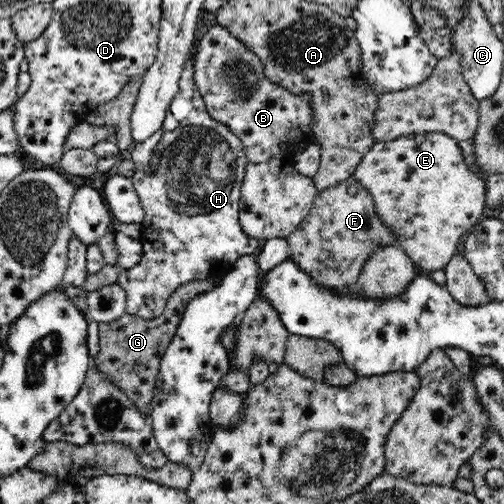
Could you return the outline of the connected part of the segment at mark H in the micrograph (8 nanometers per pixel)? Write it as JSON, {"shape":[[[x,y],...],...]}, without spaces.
{"shape":[[[196,39],[194,42],[194,52],[192,53],[191,58],[185,62],[186,66],[184,66],[182,77],[180,78],[180,81],[179,81],[179,90],[174,95],[174,98],[172,99],[172,102],[170,103],[170,106],[166,114],[166,118],[164,120],[164,124],[162,128],[160,128],[160,130],[156,132],[156,134],[150,136],[148,140],[146,140],[145,142],[136,144],[136,148],[134,148],[134,150],[132,150],[132,152],[128,155],[132,158],[132,162],[134,162],[134,166],[135,166],[134,172],[131,176],[131,180],[133,181],[133,186],[136,189],[138,196],[140,197],[140,203],[142,203],[142,207],[144,207],[144,212],[145,212],[145,216],[141,222],[141,234],[137,238],[142,243],[143,253],[142,253],[142,256],[140,257],[140,260],[138,261],[138,264],[136,264],[135,267],[121,269],[119,278],[118,278],[119,279],[118,284],[124,291],[126,291],[126,298],[127,298],[126,312],[130,313],[131,315],[138,315],[145,319],[153,319],[153,318],[156,318],[157,316],[160,316],[160,314],[162,314],[162,311],[164,310],[167,298],[170,296],[170,293],[176,290],[176,288],[178,288],[180,284],[188,284],[190,280],[208,280],[207,278],[213,278],[213,279],[219,280],[227,272],[230,272],[230,270],[232,270],[233,264],[236,262],[236,259],[239,259],[241,256],[244,256],[244,255],[254,254],[254,252],[258,250],[258,246],[260,246],[260,242],[258,242],[258,239],[250,238],[246,233],[244,233],[239,223],[239,194],[241,190],[241,183],[243,182],[243,178],[245,175],[245,168],[247,166],[247,157],[246,157],[245,147],[242,145],[242,142],[240,141],[239,136],[236,136],[225,124],[222,124],[220,121],[214,120],[210,116],[210,113],[207,111],[207,106],[205,105],[205,102],[203,101],[202,95],[200,94],[200,91],[197,89],[195,81],[194,81],[193,55],[196,54],[196,45],[198,44],[198,42],[200,42],[200,40]]]}

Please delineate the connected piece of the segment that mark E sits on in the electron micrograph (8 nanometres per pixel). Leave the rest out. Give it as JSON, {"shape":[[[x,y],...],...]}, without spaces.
{"shape":[[[444,133],[412,134],[397,140],[378,142],[362,156],[352,176],[372,193],[376,214],[380,215],[384,225],[396,231],[399,246],[424,270],[443,269],[458,254],[462,236],[485,217],[484,178],[471,172],[458,148],[458,142]]]}

